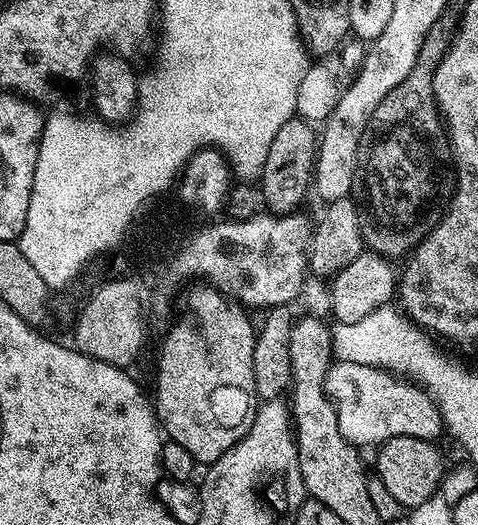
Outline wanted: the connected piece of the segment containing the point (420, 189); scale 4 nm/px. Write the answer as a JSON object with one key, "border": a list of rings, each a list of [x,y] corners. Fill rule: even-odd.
{"border":[[[423,48],[410,75],[380,100],[362,132],[352,194],[360,211],[363,243],[387,260],[405,259],[434,229],[435,220],[444,213],[442,194],[449,195],[456,182],[445,166],[452,151],[434,97],[434,70],[439,61],[439,54]]]}

